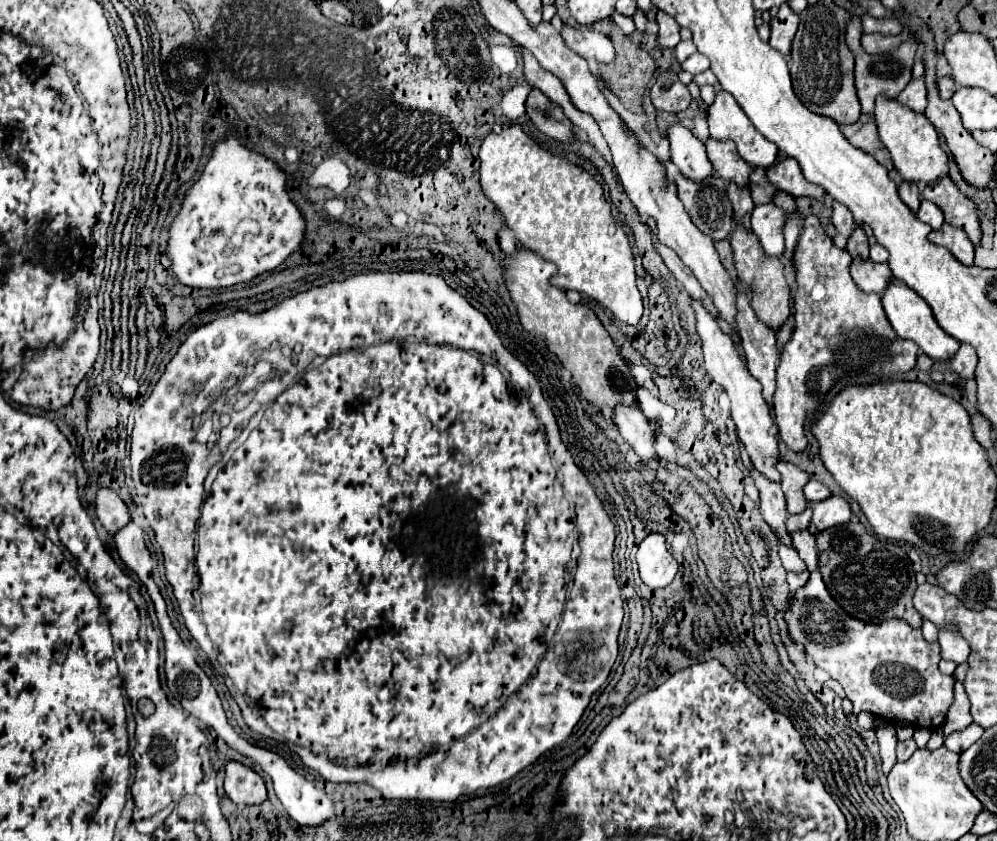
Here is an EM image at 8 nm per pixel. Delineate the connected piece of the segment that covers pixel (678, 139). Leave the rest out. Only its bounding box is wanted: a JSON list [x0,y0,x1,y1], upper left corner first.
[668,124,714,180]

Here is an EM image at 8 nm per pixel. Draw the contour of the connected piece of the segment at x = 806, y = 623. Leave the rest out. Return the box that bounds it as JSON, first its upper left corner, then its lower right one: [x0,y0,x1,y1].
[784,572,954,730]

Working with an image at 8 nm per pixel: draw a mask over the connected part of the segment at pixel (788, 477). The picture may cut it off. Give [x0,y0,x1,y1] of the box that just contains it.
[776,460,810,514]

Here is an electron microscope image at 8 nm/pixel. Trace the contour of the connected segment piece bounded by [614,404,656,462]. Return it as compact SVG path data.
M620 404L614 410L614 422L624 436L624 440L634 448L634 452L646 462L650 458L656 458L654 450L654 430L642 410L638 406L624 406Z

